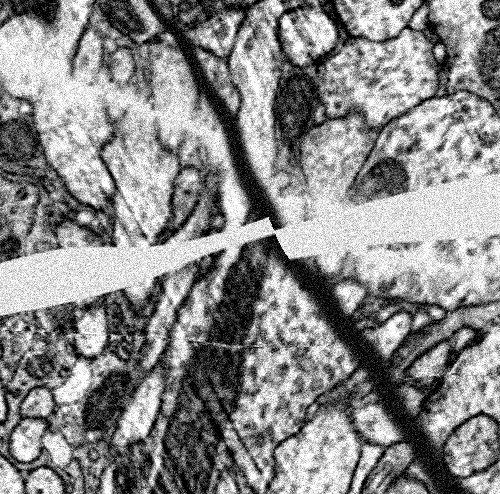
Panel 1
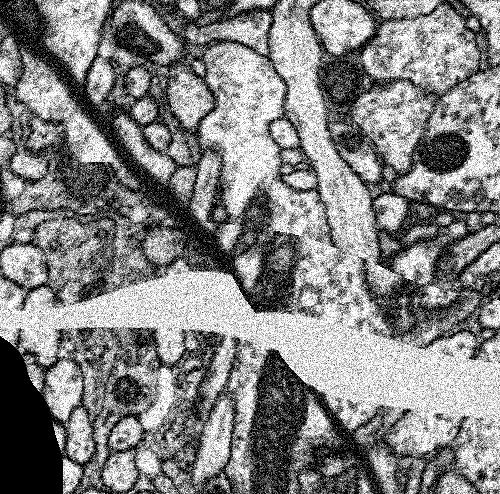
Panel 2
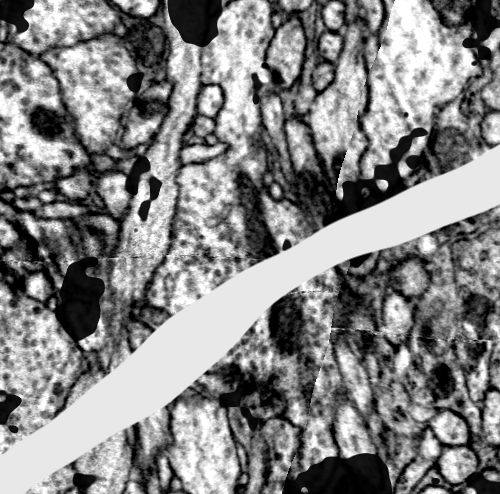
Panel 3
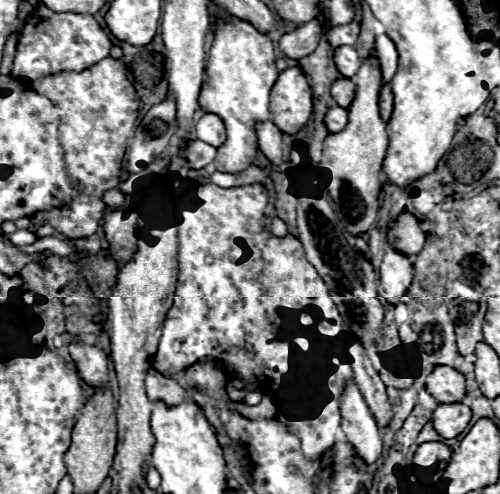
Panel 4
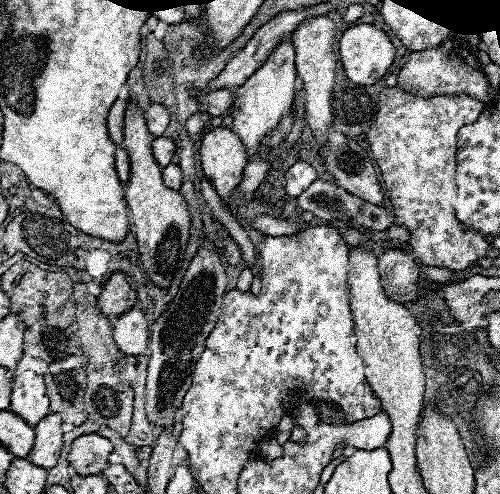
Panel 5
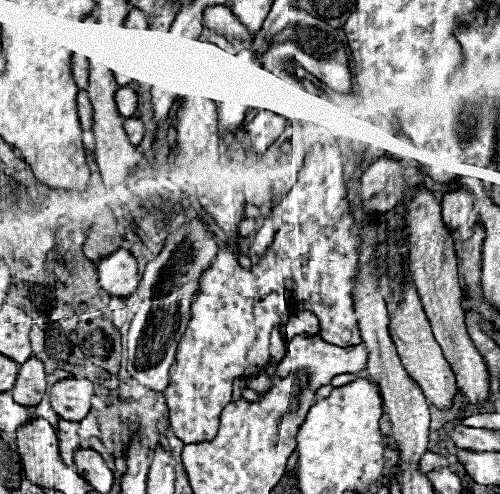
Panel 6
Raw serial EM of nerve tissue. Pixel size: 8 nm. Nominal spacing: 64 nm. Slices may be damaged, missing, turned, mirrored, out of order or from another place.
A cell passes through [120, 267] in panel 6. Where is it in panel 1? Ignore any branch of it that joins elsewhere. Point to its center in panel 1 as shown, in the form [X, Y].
[92, 332]

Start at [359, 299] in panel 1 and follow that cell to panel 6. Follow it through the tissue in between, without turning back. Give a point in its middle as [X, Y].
[383, 185]

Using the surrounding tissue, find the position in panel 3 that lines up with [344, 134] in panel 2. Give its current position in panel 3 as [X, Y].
[150, 103]

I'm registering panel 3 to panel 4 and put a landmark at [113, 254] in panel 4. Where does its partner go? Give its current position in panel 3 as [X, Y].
[109, 217]

